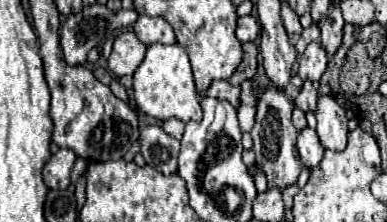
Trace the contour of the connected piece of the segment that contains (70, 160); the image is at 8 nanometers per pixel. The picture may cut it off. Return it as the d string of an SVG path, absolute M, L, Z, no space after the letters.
M58 149L48 163L44 165L44 183L50 189L66 189L70 185L70 171L76 161L76 153L72 149Z

